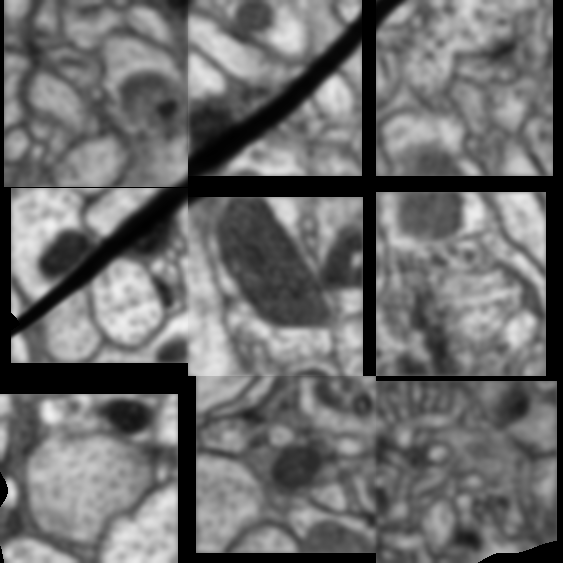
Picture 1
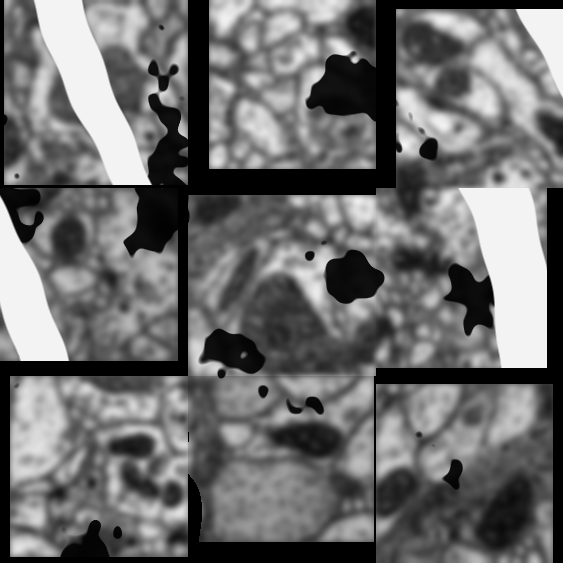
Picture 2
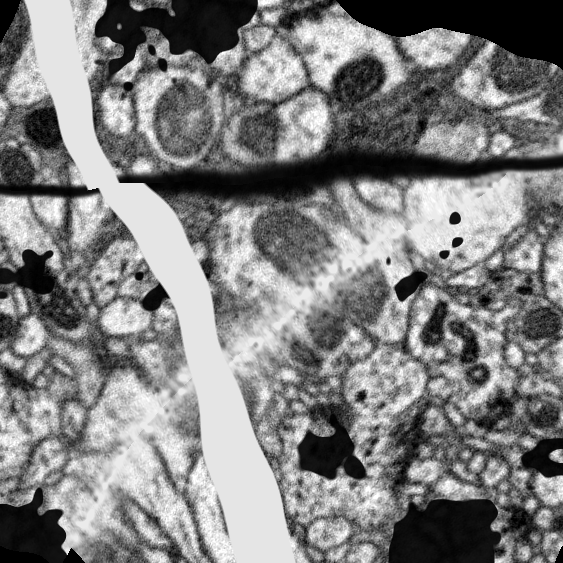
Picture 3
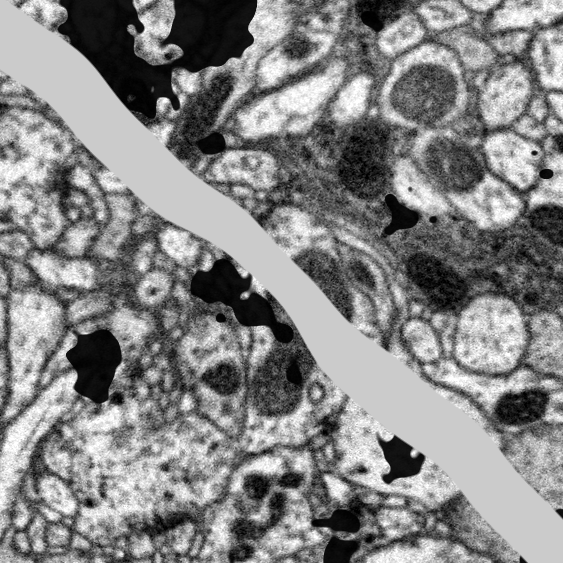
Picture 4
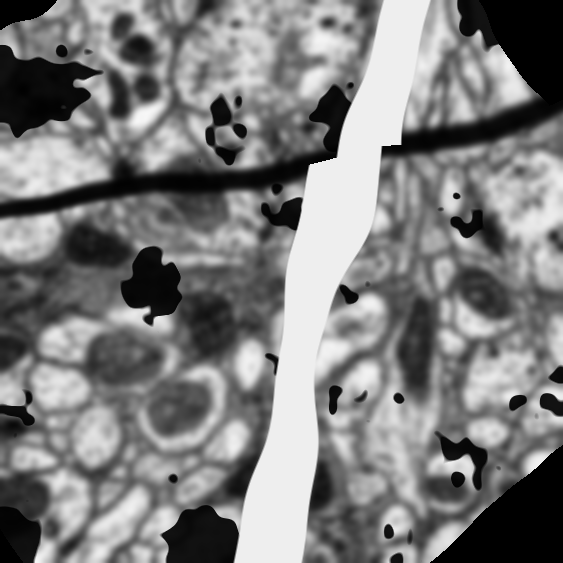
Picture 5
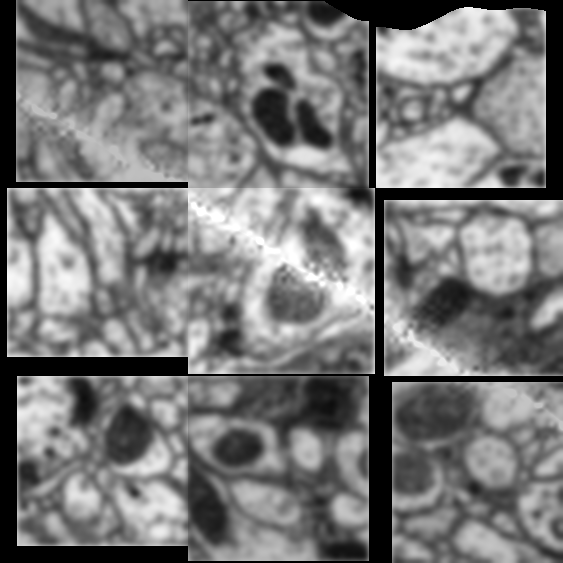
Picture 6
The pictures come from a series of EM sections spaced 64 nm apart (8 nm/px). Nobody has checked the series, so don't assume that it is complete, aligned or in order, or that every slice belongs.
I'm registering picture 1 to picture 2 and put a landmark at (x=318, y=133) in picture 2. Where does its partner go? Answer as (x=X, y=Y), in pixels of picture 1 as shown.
(x=133, y=110)

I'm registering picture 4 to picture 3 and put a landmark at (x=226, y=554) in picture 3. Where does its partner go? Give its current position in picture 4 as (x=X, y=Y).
(x=18, y=448)

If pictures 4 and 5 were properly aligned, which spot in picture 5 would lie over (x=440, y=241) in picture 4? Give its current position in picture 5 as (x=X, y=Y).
(x=106, y=288)

